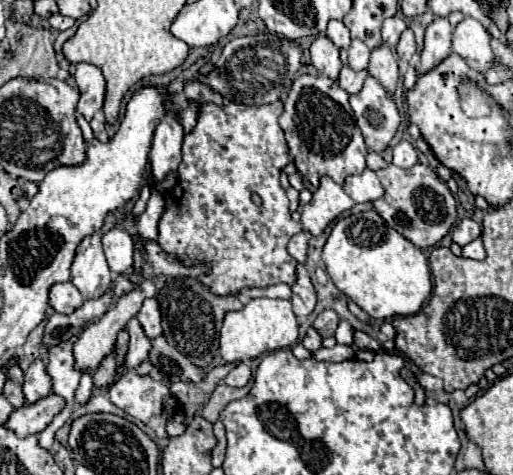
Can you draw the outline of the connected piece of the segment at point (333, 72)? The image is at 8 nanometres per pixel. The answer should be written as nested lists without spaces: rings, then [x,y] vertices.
[[[316,37],[314,43],[310,45],[310,59],[312,65],[324,75],[330,77],[332,81],[338,81],[338,73],[342,69],[342,61],[338,55],[338,49],[328,37]]]

